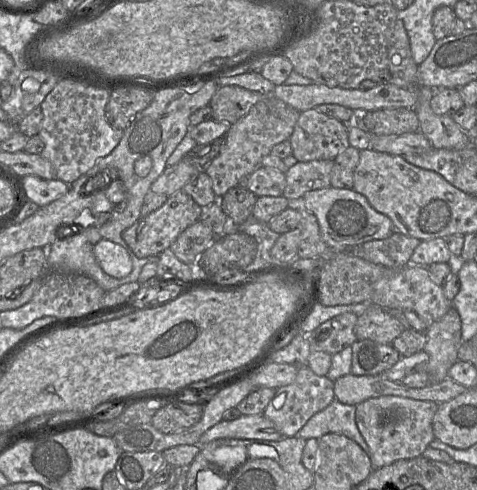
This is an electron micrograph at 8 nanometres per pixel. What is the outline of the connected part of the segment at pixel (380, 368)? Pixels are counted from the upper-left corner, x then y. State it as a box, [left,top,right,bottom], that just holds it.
[351,340,402,376]

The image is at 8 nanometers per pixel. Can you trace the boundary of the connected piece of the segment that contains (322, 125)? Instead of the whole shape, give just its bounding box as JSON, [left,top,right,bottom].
[289,109,350,162]

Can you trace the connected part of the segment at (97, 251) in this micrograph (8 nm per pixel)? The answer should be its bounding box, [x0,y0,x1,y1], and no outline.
[94,239,132,278]

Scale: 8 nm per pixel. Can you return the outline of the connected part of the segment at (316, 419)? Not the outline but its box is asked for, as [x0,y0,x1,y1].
[298,399,370,457]

